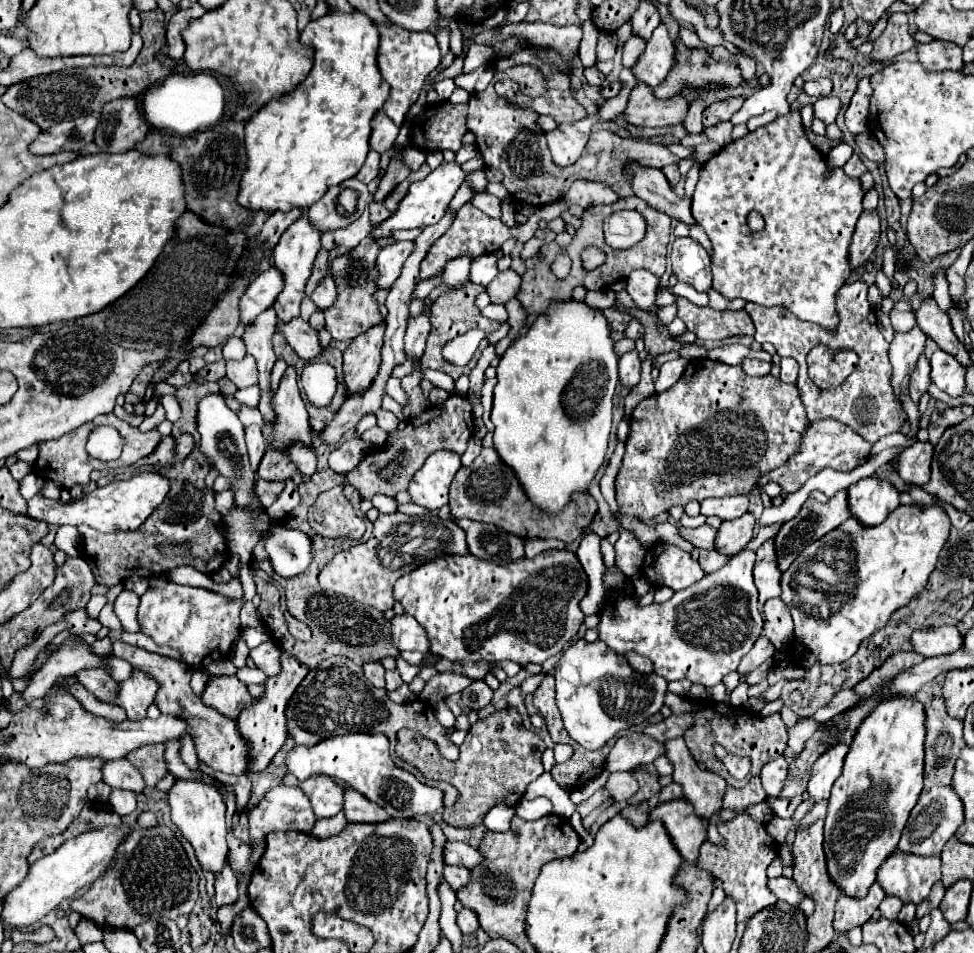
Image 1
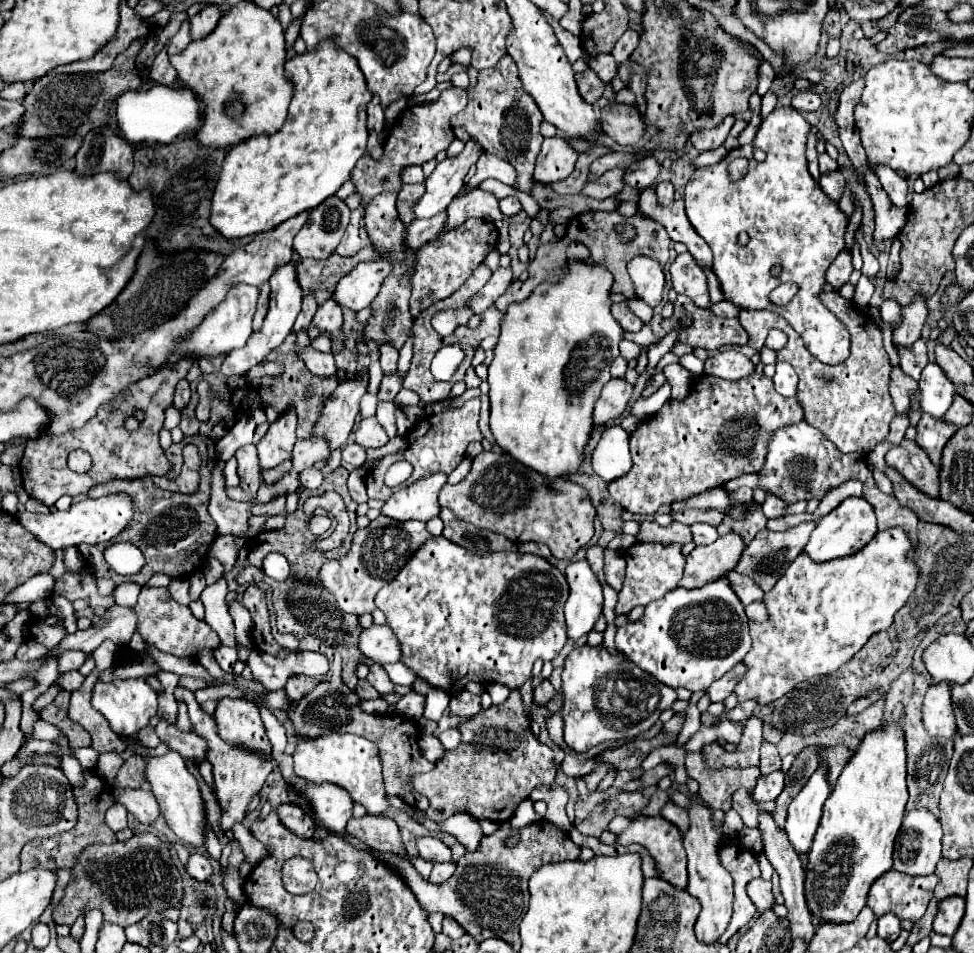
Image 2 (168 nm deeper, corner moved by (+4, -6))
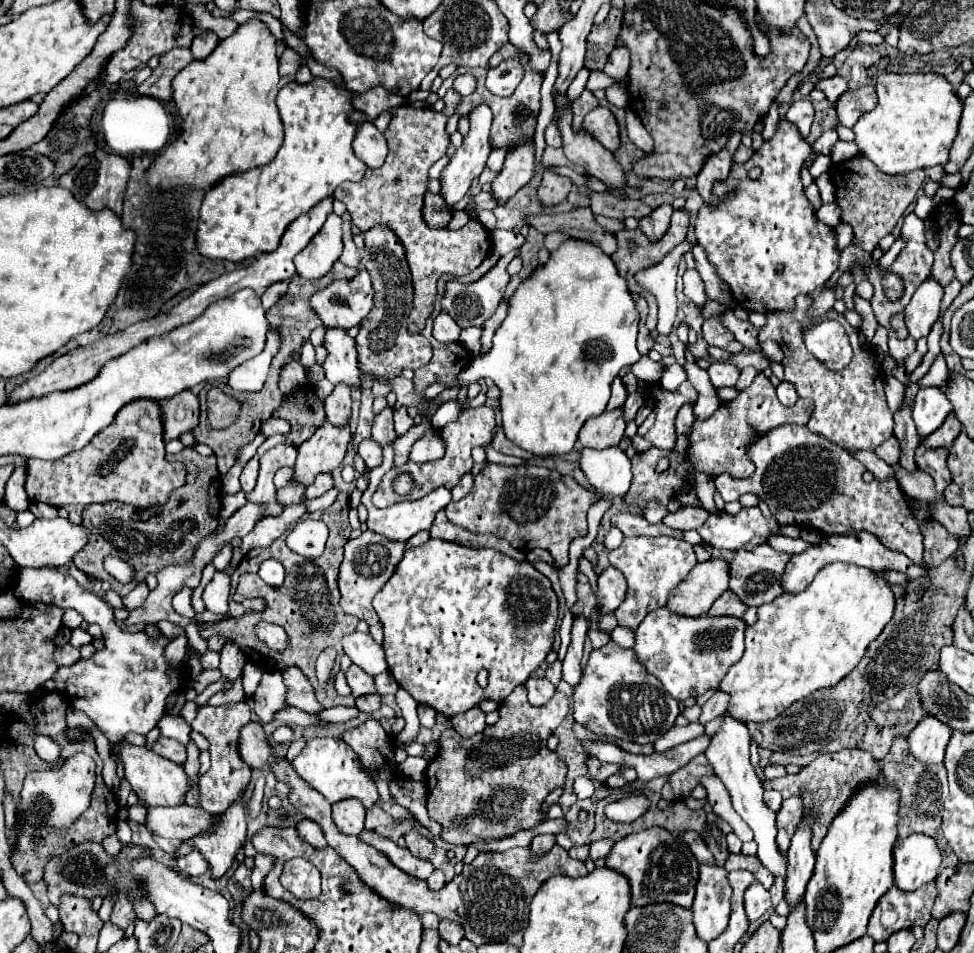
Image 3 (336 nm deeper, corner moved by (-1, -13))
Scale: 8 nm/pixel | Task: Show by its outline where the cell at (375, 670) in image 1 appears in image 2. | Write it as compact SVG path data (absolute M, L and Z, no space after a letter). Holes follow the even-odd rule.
M359 680L357 682L357 696L361 700L369 700L369 698L379 698L379 692L373 686L369 686L367 680Z

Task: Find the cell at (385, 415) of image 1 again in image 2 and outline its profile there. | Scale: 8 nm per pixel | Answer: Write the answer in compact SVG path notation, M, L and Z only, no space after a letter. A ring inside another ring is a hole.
M363 418L357 426L357 430L353 432L353 442L363 446L363 448L379 448L383 444L387 444L389 436L387 432L381 428L381 424L377 422L377 418Z

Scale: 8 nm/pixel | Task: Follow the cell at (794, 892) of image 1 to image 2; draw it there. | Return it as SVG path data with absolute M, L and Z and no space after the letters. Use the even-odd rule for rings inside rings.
M755 878L747 884L747 894L751 902L757 906L757 910L765 912L767 908L773 908L773 894L771 894L771 882L763 878Z

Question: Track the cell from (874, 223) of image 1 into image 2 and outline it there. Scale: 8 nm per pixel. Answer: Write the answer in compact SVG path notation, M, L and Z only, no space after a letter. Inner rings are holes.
M841 252L833 264L829 266L829 270L825 272L825 280L829 286L833 286L833 290L839 290L851 276L853 272L853 266L851 266L851 254L849 252Z

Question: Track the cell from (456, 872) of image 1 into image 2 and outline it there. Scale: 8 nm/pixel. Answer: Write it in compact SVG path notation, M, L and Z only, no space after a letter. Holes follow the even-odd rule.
M445 862L445 864L435 864L433 866L433 872L431 872L431 876L429 876L429 880L431 882L445 882L445 880L449 880L451 876L453 876L453 870L455 870L455 864L453 862Z

